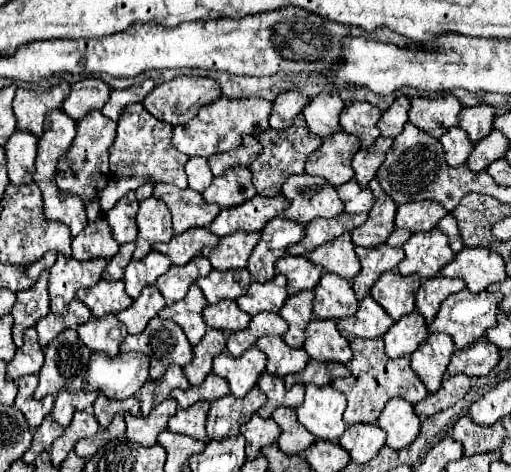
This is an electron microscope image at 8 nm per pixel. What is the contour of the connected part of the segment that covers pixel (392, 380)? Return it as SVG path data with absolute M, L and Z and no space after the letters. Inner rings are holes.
M354 338L350 340L350 348L354 352L354 358L346 364L350 370L350 376L346 378L336 378L330 384L342 392L348 400L348 408L344 412L344 422L346 424L376 424L380 410L390 398L404 398L410 404L420 402L428 392L424 390L424 384L420 378L414 374L410 368L410 356L400 356L400 358L386 358L384 354L384 340L382 338Z

